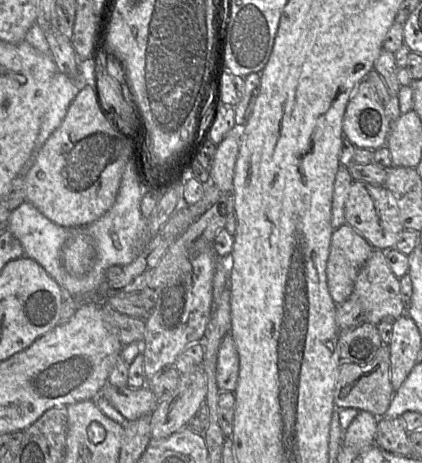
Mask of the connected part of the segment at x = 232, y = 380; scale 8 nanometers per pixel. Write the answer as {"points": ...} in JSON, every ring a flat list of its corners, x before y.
{"points":[[231,333,224,336,218,351,217,385,219,391,234,392,239,377,239,355]]}

